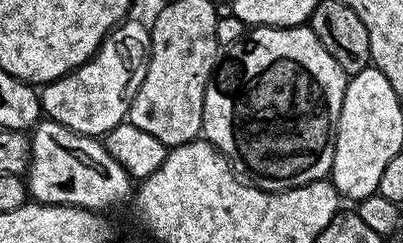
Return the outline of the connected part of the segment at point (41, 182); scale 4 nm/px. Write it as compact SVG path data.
M47 118L30 132L30 151L26 183L31 199L37 204L72 204L76 208L90 208L100 214L112 208L133 191L133 181L110 158L97 137L71 132L66 126Z

